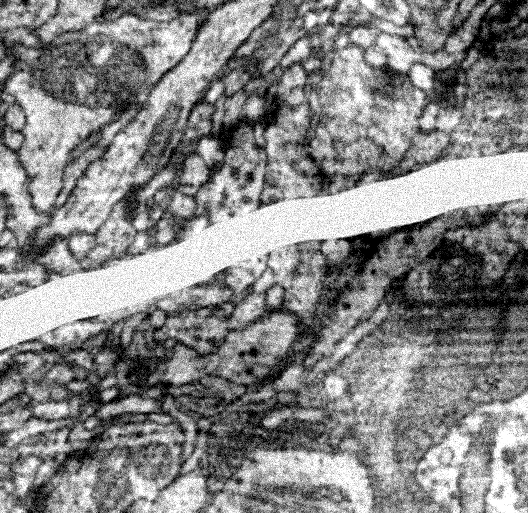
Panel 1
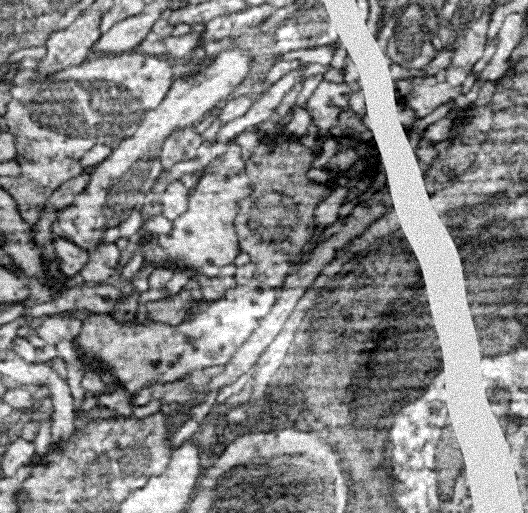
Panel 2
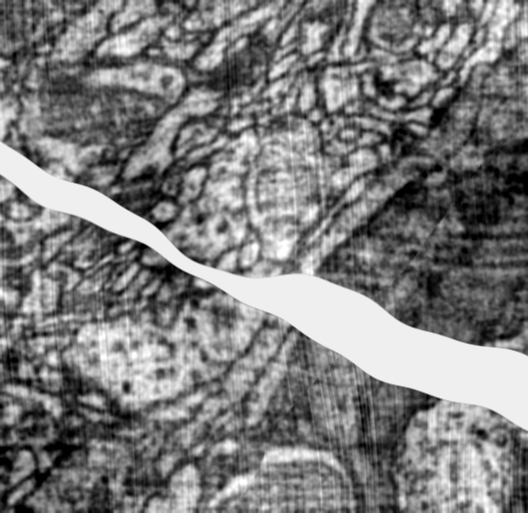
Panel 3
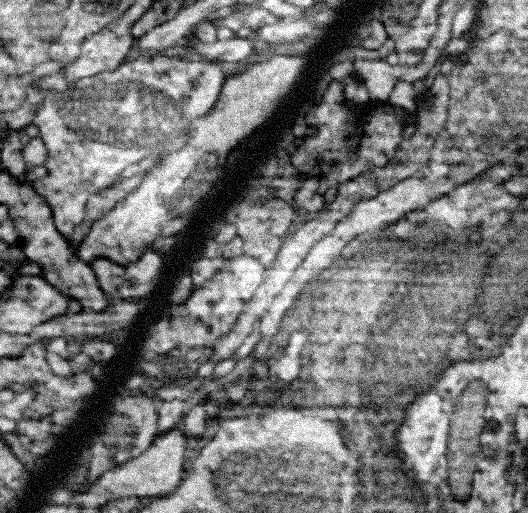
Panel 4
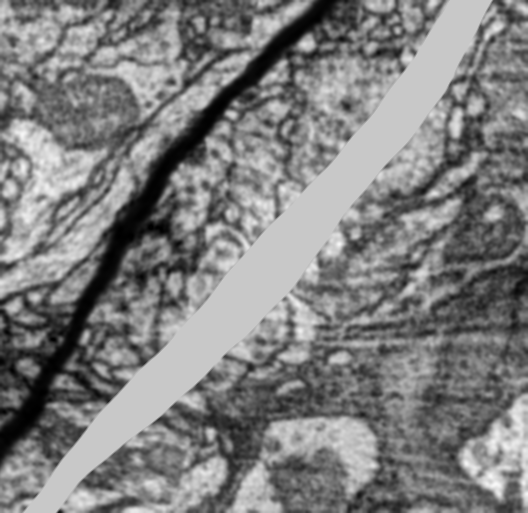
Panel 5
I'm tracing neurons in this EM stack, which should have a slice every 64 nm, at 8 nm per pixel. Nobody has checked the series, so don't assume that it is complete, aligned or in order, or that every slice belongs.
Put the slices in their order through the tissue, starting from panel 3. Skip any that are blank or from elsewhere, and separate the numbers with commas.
3, 2, 4, 1, 5

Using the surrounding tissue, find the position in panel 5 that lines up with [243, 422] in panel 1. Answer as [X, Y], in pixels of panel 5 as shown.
[253, 397]

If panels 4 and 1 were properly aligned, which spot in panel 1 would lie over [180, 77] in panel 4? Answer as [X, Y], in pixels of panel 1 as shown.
[154, 35]

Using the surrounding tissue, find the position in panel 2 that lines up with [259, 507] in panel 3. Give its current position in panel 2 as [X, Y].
[238, 498]

